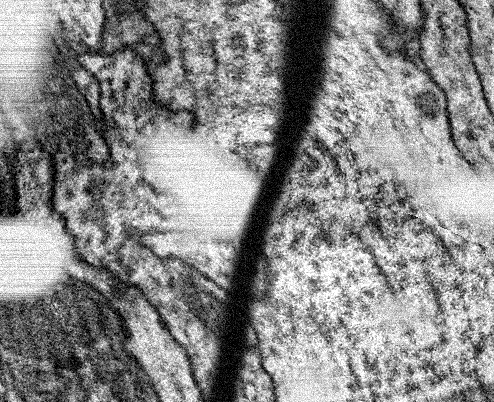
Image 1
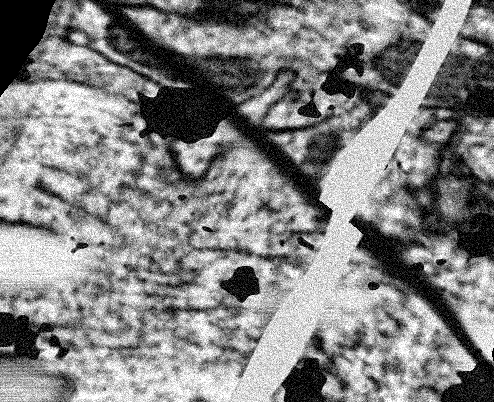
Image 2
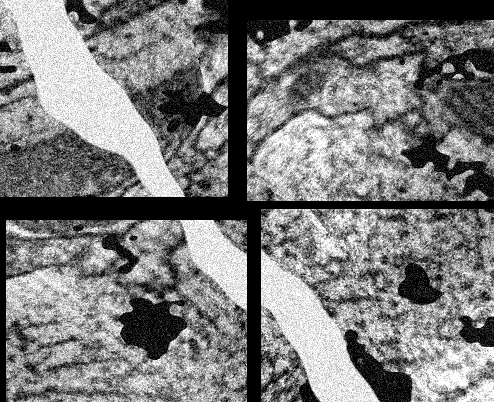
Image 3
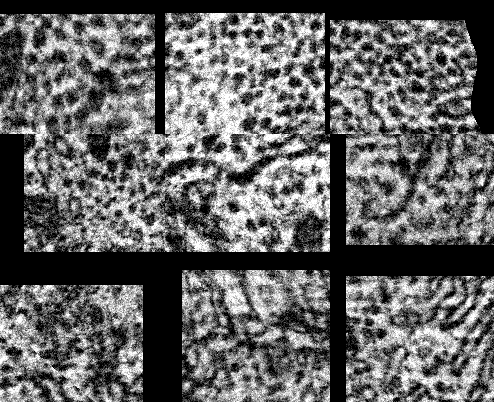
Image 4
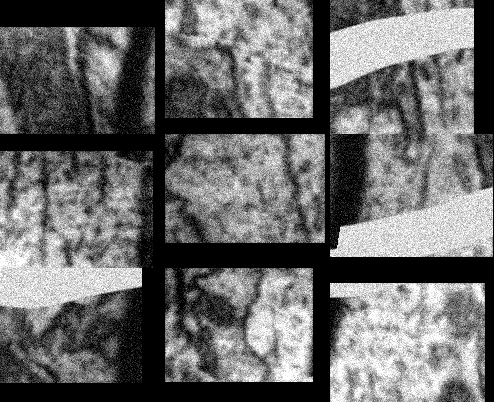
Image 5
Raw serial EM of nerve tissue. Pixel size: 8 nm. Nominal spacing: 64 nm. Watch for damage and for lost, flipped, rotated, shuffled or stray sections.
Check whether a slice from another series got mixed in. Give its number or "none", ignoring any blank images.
4

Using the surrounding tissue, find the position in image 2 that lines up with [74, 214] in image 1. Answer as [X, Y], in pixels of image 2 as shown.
[354, 5]

